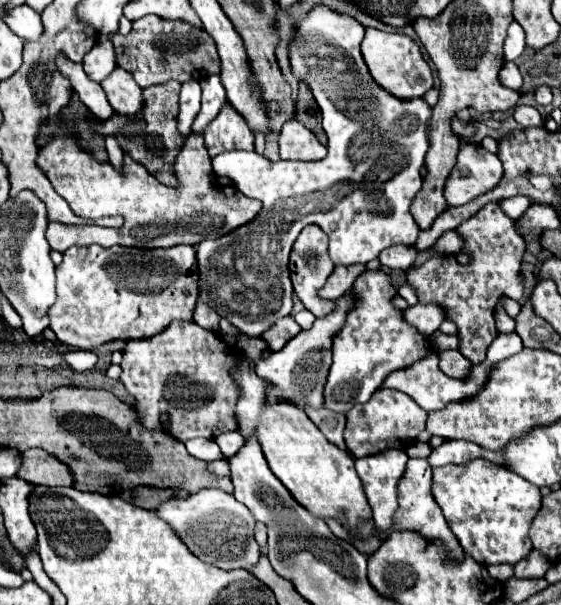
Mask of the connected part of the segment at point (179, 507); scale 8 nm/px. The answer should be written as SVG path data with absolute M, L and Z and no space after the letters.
M203 489L195 495L189 495L187 499L169 499L161 503L155 513L165 519L175 529L179 539L191 549L191 553L205 563L211 563L219 569L249 569L259 561L261 551L253 537L255 517L247 507L243 507L233 495L225 491Z

